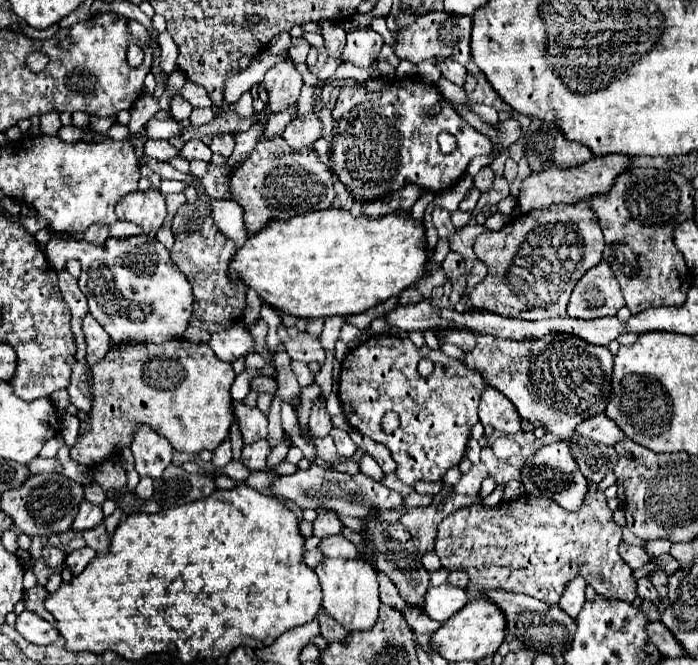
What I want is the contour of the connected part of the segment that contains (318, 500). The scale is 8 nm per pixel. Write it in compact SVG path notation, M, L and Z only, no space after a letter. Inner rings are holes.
M311 465L307 471L297 469L293 475L277 477L269 485L269 489L275 497L287 499L301 509L327 509L327 511L337 511L351 517L365 517L369 513L377 513L377 511L381 513L385 509L399 511L403 507L403 497L397 491L383 487L381 483L373 481L371 477L363 473L347 475L339 471L327 471L319 465Z

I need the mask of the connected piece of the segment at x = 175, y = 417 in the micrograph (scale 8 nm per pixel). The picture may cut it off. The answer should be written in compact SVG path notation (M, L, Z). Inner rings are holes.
M173 339L161 345L113 345L109 353L91 367L91 379L93 427L85 435L79 435L77 443L69 451L71 459L81 465L97 467L115 459L115 455L131 445L137 425L155 429L173 445L175 451L183 453L199 453L203 449L215 451L215 447L229 437L229 427L233 423L229 389L235 373L229 363L217 359L207 343L193 345L189 341Z

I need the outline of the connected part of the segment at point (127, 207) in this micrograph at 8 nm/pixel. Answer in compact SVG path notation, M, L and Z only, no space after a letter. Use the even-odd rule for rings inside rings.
M147 189L147 191L135 191L121 197L121 201L117 201L115 205L115 213L119 219L139 225L145 235L151 235L163 225L167 207L159 191Z

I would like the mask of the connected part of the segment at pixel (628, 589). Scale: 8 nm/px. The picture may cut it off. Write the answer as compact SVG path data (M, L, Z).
M597 489L585 495L579 511L567 511L561 509L561 505L557 505L557 501L553 499L529 495L501 503L489 511L481 505L463 507L439 524L434 551L445 569L465 571L469 575L469 597L479 597L481 589L507 589L555 605L563 595L567 583L581 575L601 597L631 603L637 595L637 581L633 579L633 571L617 551L619 543L621 527L613 521L613 511L607 507L603 491Z

